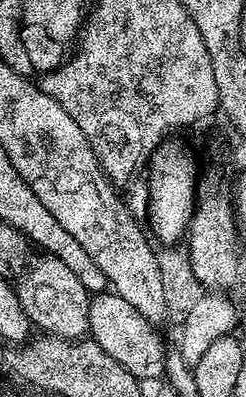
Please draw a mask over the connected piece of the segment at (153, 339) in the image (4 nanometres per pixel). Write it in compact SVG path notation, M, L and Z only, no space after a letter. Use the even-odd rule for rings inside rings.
M98 292L90 299L89 337L98 346L119 362L127 372L139 380L145 378L161 379L165 375L165 360L168 346L158 335L159 327L149 322L128 301L115 292Z

